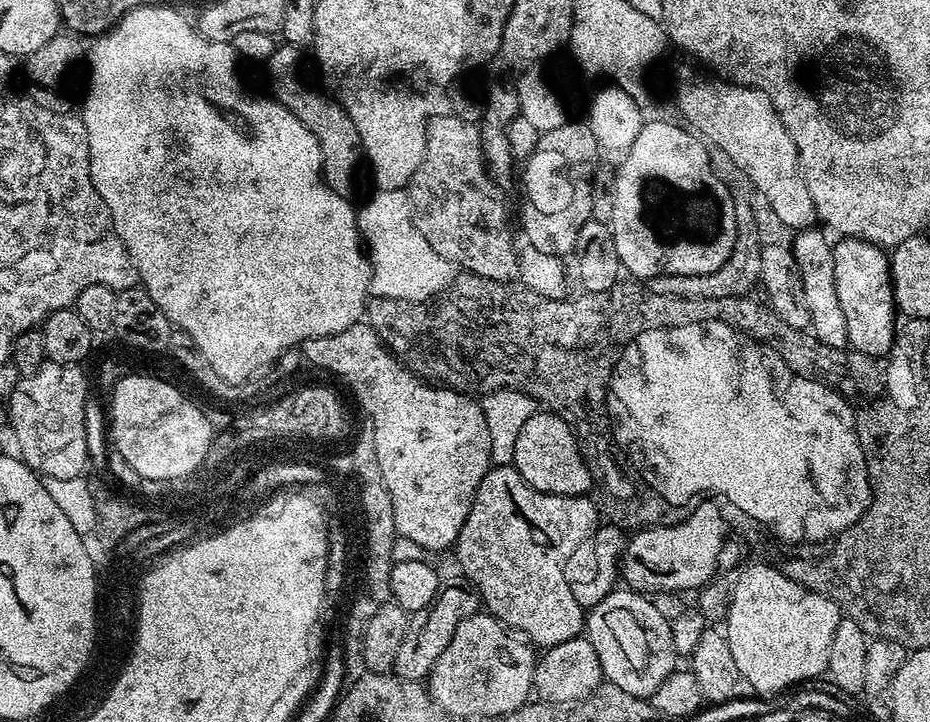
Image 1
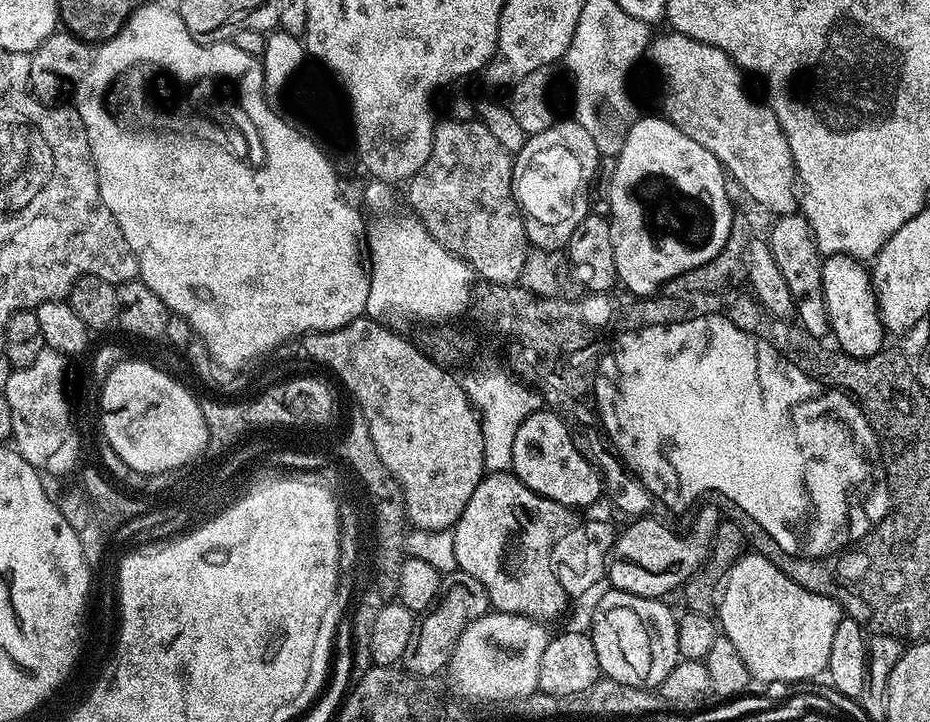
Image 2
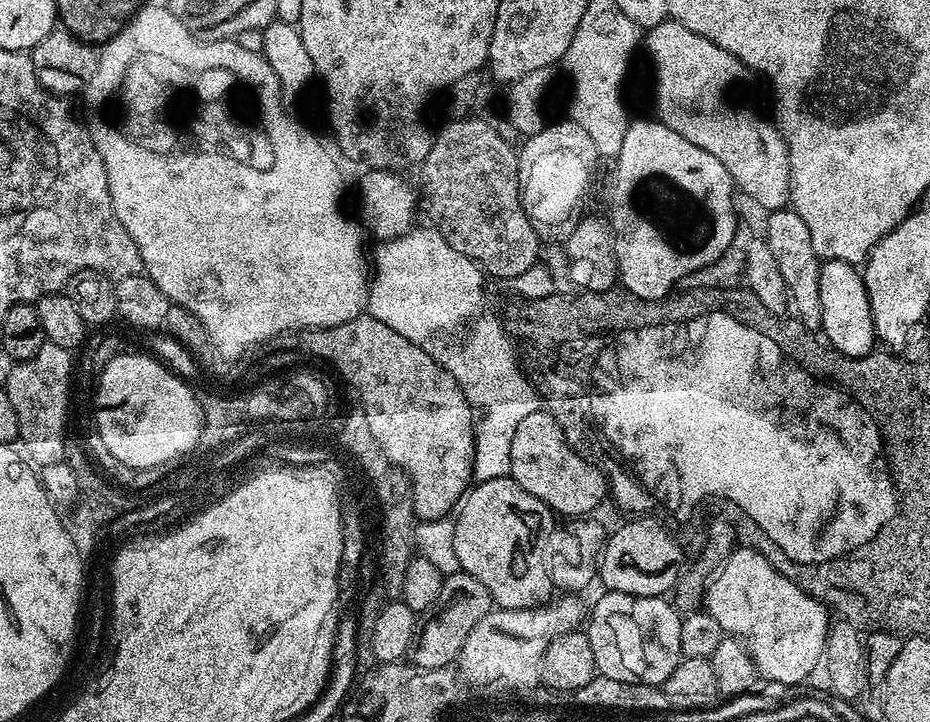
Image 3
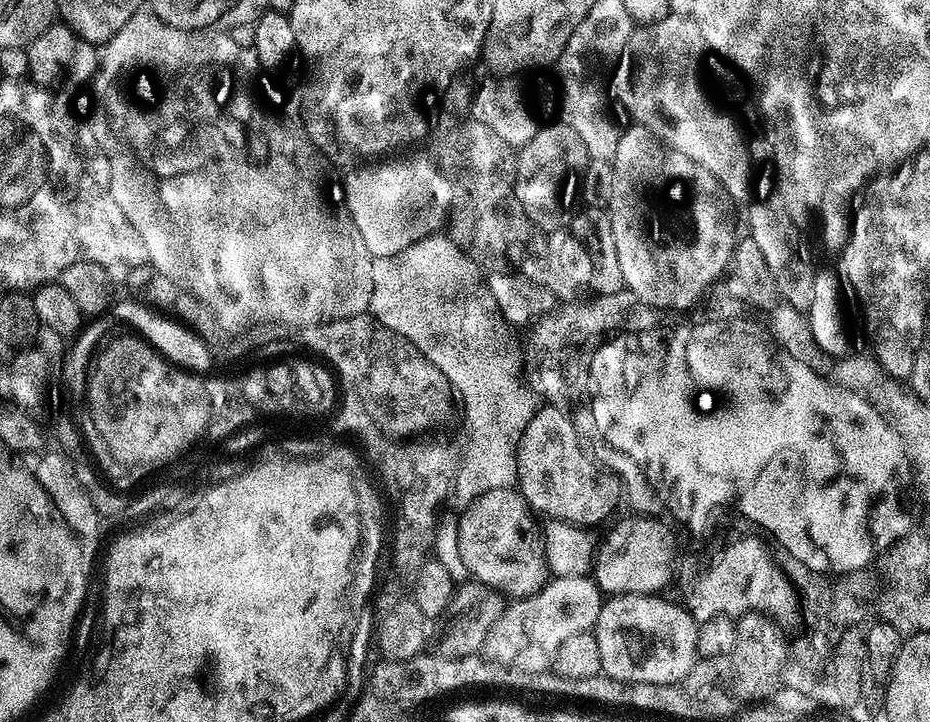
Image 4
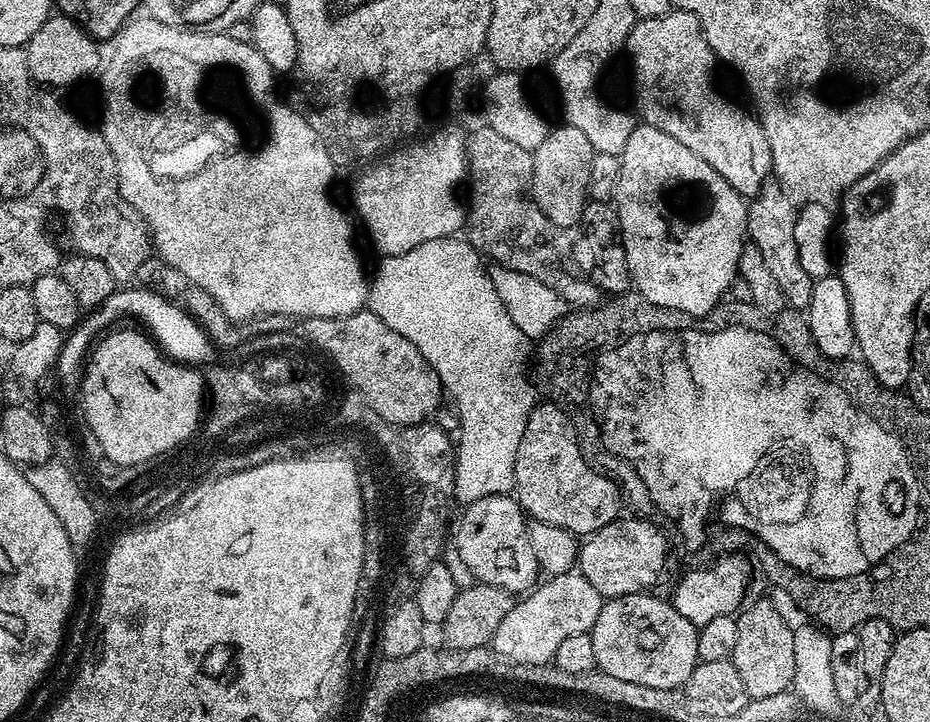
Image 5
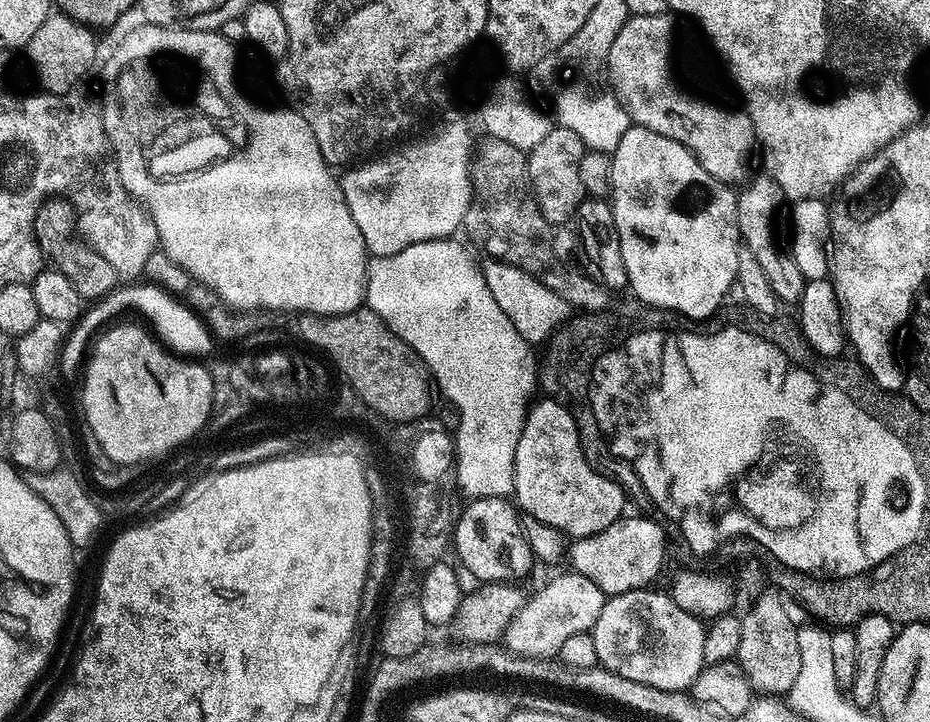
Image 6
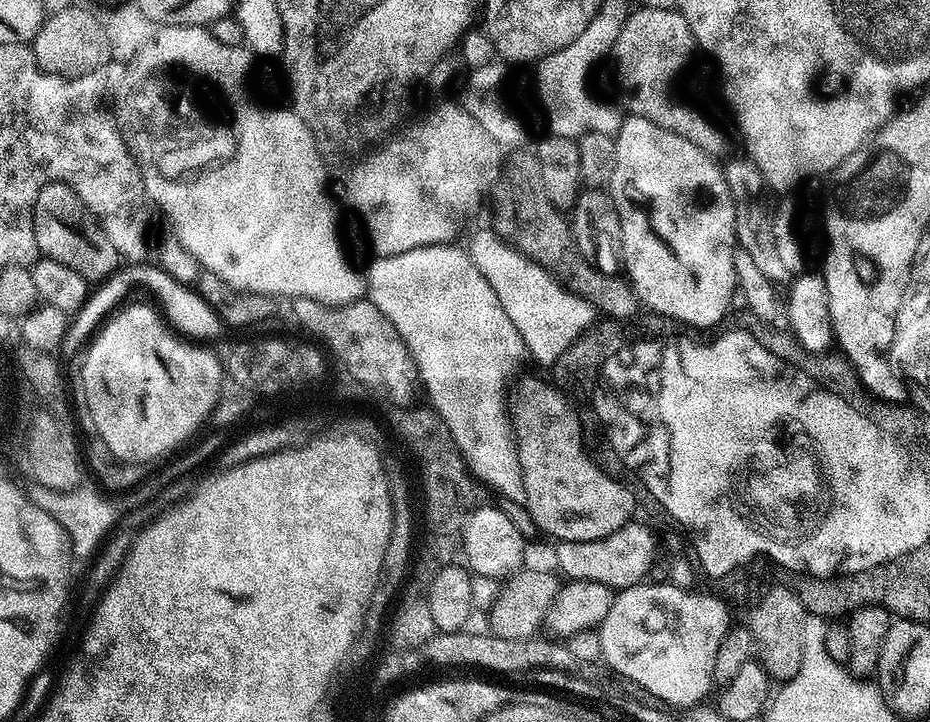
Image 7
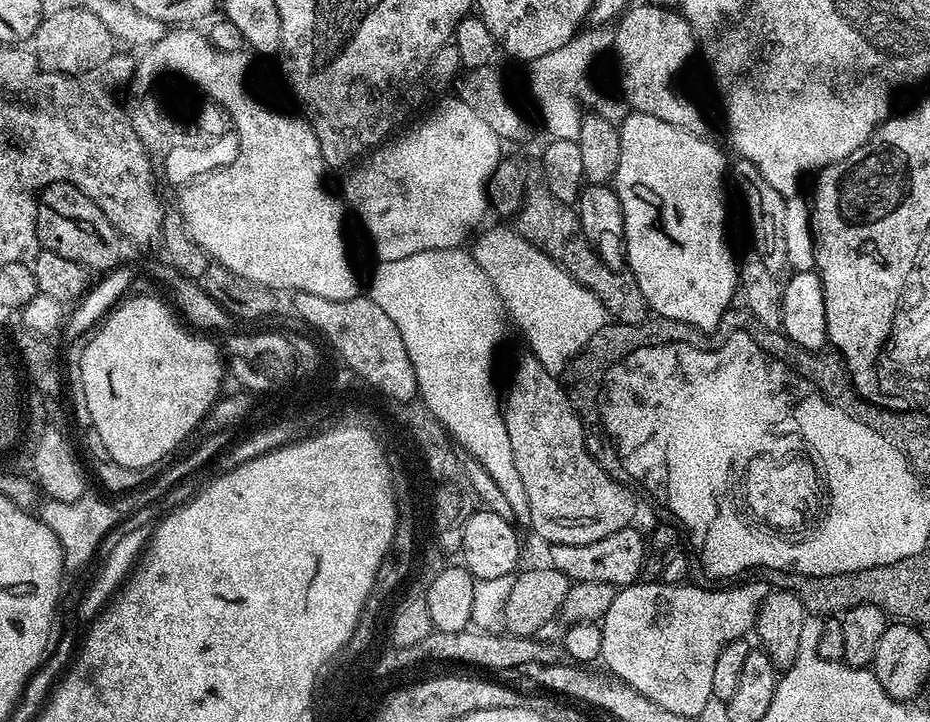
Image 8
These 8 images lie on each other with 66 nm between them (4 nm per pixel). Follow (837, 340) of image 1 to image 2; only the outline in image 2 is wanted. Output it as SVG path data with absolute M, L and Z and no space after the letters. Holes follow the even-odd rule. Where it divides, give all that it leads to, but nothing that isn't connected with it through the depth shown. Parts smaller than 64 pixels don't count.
M803 214L782 216L780 219L784 224L777 219L770 228L770 232L776 236L774 262L778 262L778 270L782 270L782 278L786 278L786 286L790 286L790 294L794 298L794 306L797 307L799 325L814 334L816 340L823 341L831 333L832 326L828 321L828 310L822 288L824 262L816 245L814 230Z

